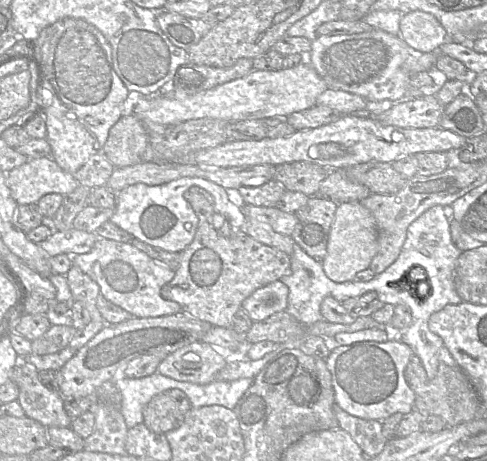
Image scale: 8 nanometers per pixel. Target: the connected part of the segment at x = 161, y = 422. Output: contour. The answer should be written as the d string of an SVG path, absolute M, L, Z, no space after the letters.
M179 389L156 394L143 408L143 423L158 434L178 428L192 409L187 395Z

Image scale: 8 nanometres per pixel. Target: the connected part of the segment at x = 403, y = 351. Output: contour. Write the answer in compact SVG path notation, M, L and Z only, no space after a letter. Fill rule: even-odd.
M399 339L334 346L326 365L332 376L335 403L365 420L382 421L395 413L408 414L414 409L416 395L405 379L405 369L413 355L411 347Z

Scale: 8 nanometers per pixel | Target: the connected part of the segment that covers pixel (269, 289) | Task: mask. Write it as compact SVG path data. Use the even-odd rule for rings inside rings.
M281 281L271 282L247 297L242 303L250 318L262 321L271 315L285 311L288 306L289 289Z

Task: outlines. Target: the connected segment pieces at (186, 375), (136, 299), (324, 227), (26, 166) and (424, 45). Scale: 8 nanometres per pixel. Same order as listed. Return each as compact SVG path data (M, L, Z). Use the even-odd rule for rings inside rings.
M195 342L165 356L157 373L177 381L204 385L217 380L217 374L226 363L227 356L221 350Z
M98 238L92 250L85 254L69 255L77 265L95 281L101 295L126 310L135 318L160 317L182 311L180 305L161 297L161 288L175 276L175 271L158 263L130 243Z
M315 195L295 212L296 225L290 236L316 261L322 262L327 254L329 233L337 207L336 202Z
M52 157L30 158L6 173L6 183L18 205L36 204L46 194L67 195L79 183L65 172Z
M423 11L402 14L400 37L410 47L423 53L438 51L448 40L448 34L441 23Z

